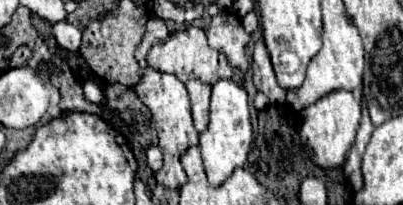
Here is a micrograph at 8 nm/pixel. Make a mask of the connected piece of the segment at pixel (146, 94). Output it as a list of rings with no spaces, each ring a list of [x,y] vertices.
[[[151,17],[147,21],[147,31],[143,35],[143,41],[141,45],[137,47],[135,51],[135,57],[141,65],[141,71],[143,71],[143,77],[141,81],[135,85],[135,91],[139,95],[139,99],[147,105],[147,109],[151,111],[155,123],[157,123],[157,135],[159,135],[159,149],[163,151],[163,167],[161,171],[155,175],[157,177],[157,183],[167,187],[167,189],[179,189],[181,185],[187,183],[187,175],[181,167],[181,155],[191,147],[191,145],[197,145],[199,143],[199,133],[197,129],[193,127],[193,119],[191,119],[191,107],[189,107],[189,95],[187,95],[187,89],[185,85],[175,77],[175,75],[169,75],[169,73],[161,73],[161,71],[155,71],[147,65],[145,61],[145,55],[147,51],[155,45],[155,43],[163,43],[165,39],[169,37],[169,29],[165,25],[163,19],[159,17]]]

